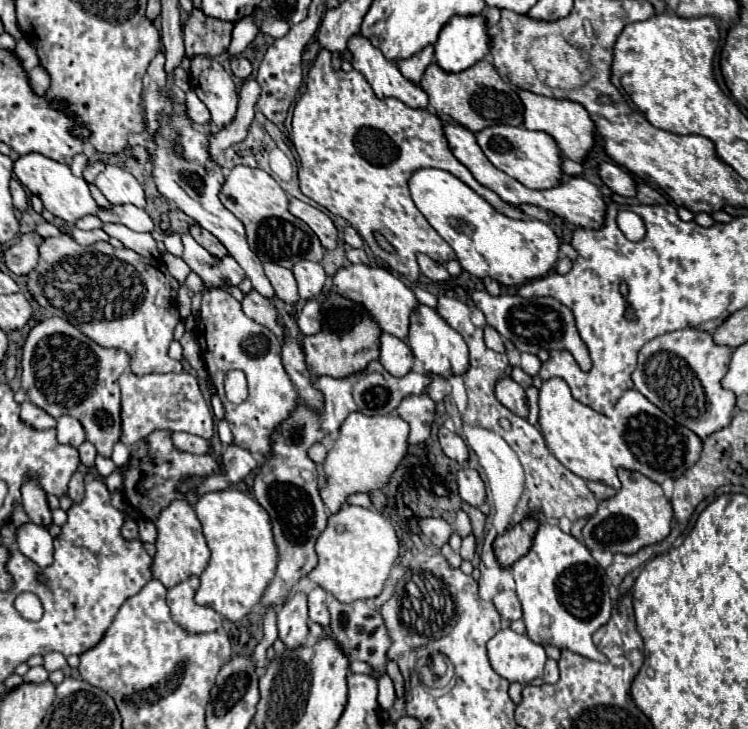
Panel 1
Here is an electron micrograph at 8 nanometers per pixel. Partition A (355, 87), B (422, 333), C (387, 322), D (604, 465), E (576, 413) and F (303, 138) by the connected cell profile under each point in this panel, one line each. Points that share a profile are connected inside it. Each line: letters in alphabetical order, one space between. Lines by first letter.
A F
B
C
D E

